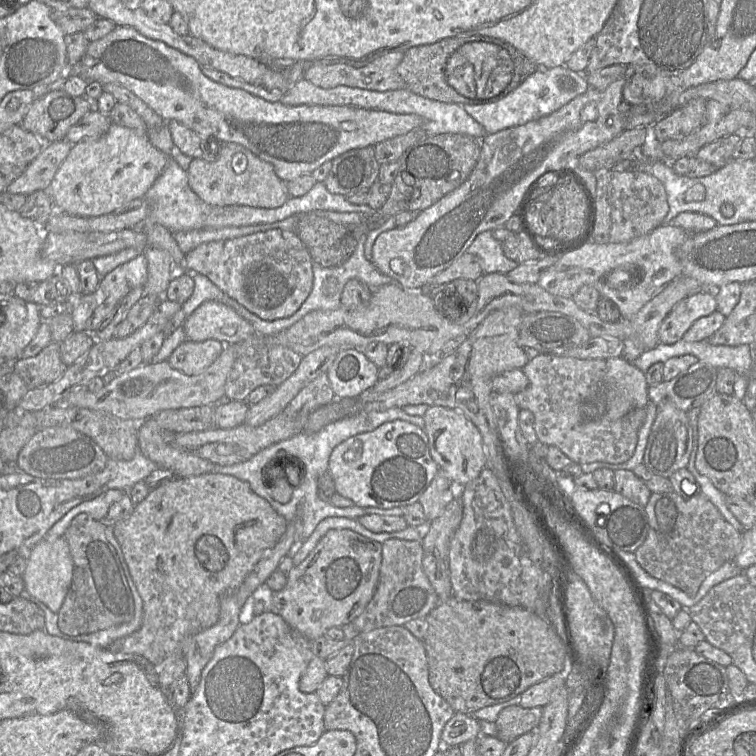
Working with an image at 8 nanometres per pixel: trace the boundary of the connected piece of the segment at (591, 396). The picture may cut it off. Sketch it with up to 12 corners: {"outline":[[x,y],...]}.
{"outline":[[539,353],[515,394],[572,462],[633,456],[646,408],[586,419],[606,360]]}

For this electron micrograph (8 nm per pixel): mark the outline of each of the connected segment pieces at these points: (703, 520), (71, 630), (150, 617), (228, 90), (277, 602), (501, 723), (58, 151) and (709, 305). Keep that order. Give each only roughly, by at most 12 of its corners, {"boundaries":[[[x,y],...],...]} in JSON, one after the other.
{"boundaries":[[[702,492],[652,493],[634,552],[650,576],[697,594],[742,532]],[[76,515],[64,533],[72,581],[59,630],[89,634],[131,620],[134,598],[105,535]],[[248,482],[151,487],[112,524],[143,601],[110,649],[185,657],[287,528]],[[130,26],[71,74],[272,164],[286,183],[421,128],[416,114],[286,106],[211,80]],[[332,529],[270,612],[313,641],[372,599],[382,544]],[[542,707],[504,708],[494,722],[506,744],[535,731]],[[73,143],[44,144],[5,192],[47,191]],[[710,292],[681,300],[662,321],[659,342],[682,339],[717,310]]]}

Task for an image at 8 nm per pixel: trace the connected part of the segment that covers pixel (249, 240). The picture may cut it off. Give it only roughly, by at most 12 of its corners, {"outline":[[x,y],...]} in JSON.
{"outline":[[294,231],[203,243],[184,270],[265,321],[313,285]]}

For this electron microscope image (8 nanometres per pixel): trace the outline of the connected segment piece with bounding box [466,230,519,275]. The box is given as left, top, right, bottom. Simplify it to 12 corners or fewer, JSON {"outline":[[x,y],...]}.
{"outline":[[490,230],[466,251],[480,258],[484,274],[506,275],[519,265],[505,256]]}

